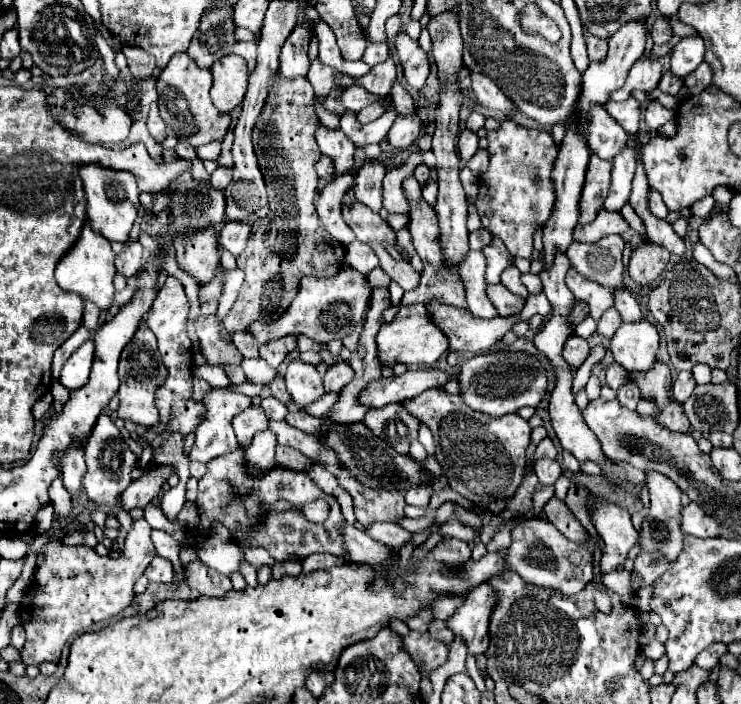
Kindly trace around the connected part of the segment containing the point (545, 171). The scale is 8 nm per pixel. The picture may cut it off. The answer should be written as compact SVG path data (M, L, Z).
M502 120L500 128L488 132L490 168L480 180L476 210L484 228L498 236L514 258L532 256L532 236L544 228L554 206L552 168L558 156L558 144L546 130L530 130L514 120Z

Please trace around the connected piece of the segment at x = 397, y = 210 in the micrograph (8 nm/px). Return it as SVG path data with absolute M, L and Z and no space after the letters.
M419 153L409 155L403 166L392 168L384 176L384 208L390 214L408 214L408 202L402 190L402 180L410 176L416 166L422 163L422 156Z

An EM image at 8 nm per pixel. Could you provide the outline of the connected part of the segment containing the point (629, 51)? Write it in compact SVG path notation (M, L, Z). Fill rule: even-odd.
M630 22L630 24L624 24L612 38L610 38L610 48L608 48L608 54L606 54L606 60L600 60L600 62L590 62L588 70L584 72L582 76L582 92L578 94L578 112L584 112L586 116L586 110L590 110L590 104L606 104L610 100L610 94L618 88L622 88L622 84L626 82L626 76L628 76L628 70L632 68L632 64L642 58L644 54L644 46L646 46L646 30L644 30L644 24L642 22Z

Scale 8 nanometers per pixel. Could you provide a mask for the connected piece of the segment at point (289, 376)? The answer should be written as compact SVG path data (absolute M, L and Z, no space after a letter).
M296 358L288 364L288 370L286 370L284 378L286 378L286 388L292 396L292 400L300 408L304 408L306 404L318 400L324 394L322 378L320 378L316 366L308 364L300 358Z

